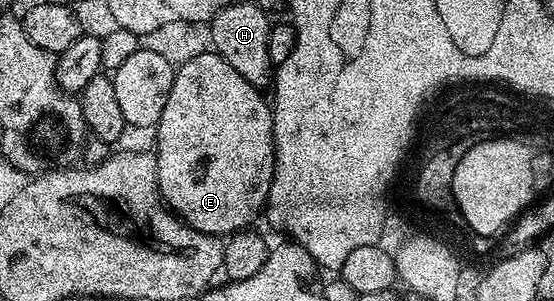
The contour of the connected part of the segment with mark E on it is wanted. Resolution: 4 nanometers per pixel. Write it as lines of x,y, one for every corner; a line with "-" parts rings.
207,50
194,57
186,64
180,64
176,67
172,89
168,93
168,101
164,101
164,113
160,113
160,121
156,128
158,134
158,151
153,152
158,170
158,194
168,204
169,210
173,211
183,223
186,223
192,229
196,229
205,235
217,235
219,237
229,237
235,231
245,231
251,226
254,218
263,214
268,189
272,181
274,172
274,113
271,104
262,96
263,92
254,87
224,57
220,57
213,50

